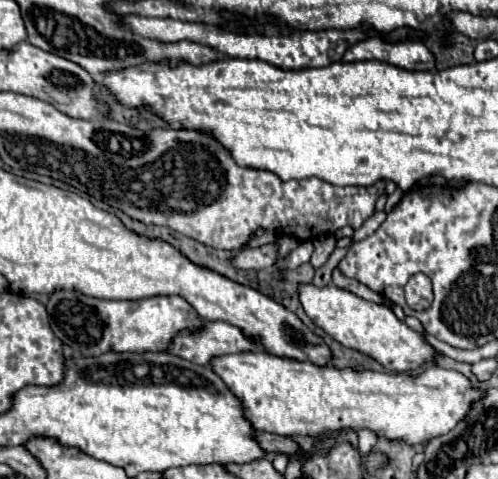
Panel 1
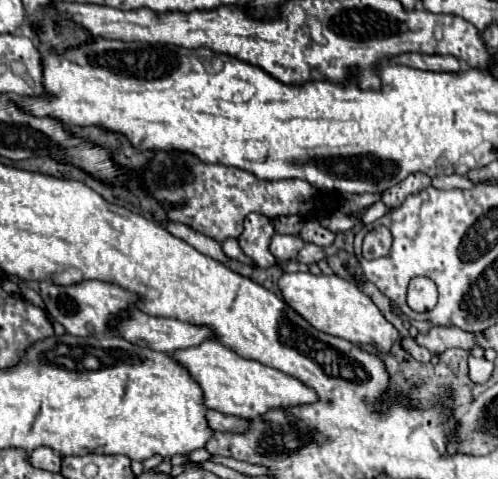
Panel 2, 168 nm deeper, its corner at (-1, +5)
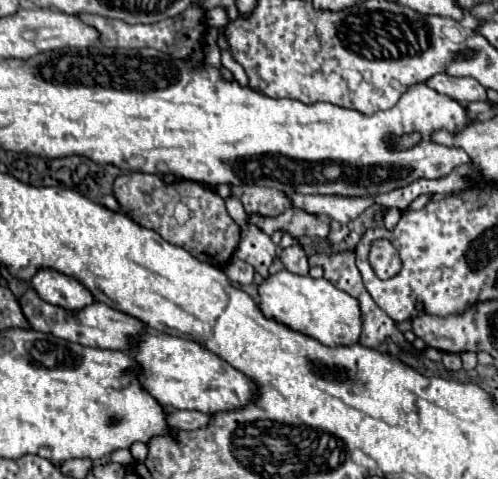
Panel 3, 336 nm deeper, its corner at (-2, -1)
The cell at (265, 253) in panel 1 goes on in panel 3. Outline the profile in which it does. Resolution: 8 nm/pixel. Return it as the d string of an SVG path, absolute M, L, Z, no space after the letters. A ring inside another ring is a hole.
M288 246L288 248L282 248L280 250L280 260L284 264L284 268L292 274L298 274L298 276L308 276L309 263L302 246Z

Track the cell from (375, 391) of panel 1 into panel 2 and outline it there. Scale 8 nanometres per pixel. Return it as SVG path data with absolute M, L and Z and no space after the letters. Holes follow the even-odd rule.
M203 340L197 346L175 350L173 360L179 366L187 368L187 374L199 384L203 392L203 404L223 414L253 418L265 414L267 410L285 410L295 404L311 404L317 400L317 394L311 388L303 386L297 378L287 376L275 368L263 366L259 362L245 360L237 356L233 350L219 344L217 340Z

